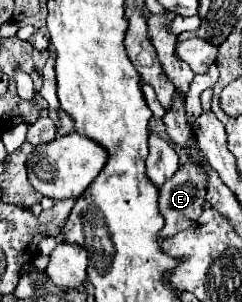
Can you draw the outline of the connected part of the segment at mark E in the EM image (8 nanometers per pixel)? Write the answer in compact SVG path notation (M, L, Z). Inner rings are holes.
M191 157L169 181L163 183L163 187L159 189L159 213L165 219L163 231L159 233L161 239L187 229L199 219L199 215L203 213L201 205L205 203L205 185L207 185L207 179L203 177L203 173L199 173L199 169L195 169L195 165L191 165Z

